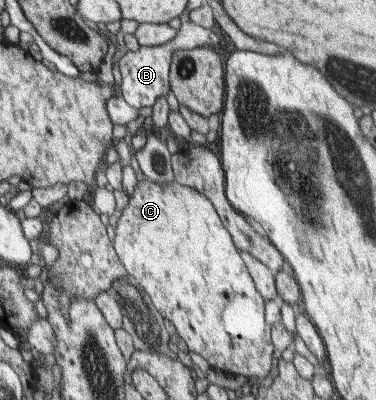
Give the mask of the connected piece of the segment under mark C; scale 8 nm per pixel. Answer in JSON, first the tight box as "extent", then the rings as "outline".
{"extent":[112,177,273,381],"outline":[[[145,177],[141,182],[137,182],[133,196],[130,197],[129,203],[122,210],[122,214],[117,221],[115,238],[112,243],[128,274],[133,276],[143,287],[143,290],[149,294],[153,306],[161,313],[161,316],[173,323],[177,334],[185,340],[189,352],[201,355],[208,361],[209,366],[219,368],[222,371],[241,374],[241,376],[248,378],[258,377],[264,381],[268,380],[269,370],[273,366],[273,362],[271,362],[273,360],[271,358],[273,356],[273,344],[271,344],[271,326],[265,320],[265,300],[261,298],[260,291],[255,290],[256,283],[251,280],[252,276],[249,276],[249,272],[247,272],[247,268],[245,268],[245,264],[243,264],[243,260],[239,256],[239,249],[235,246],[231,233],[223,226],[220,215],[209,197],[175,181],[167,182],[167,184],[157,184]]]}

